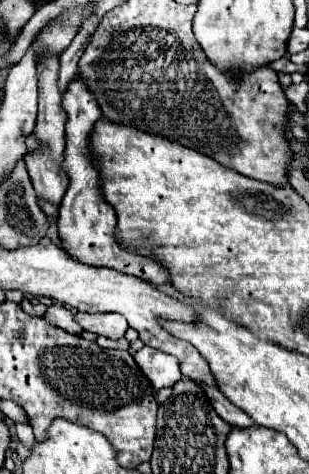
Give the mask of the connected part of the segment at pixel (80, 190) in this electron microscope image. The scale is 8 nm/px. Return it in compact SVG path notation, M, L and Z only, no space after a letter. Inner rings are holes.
M76 76L64 94L62 106L68 112L68 122L66 122L66 154L62 168L70 176L70 186L64 194L64 200L60 204L60 218L58 218L58 234L62 240L62 248L68 252L70 258L78 258L78 262L88 264L88 266L106 266L130 276L136 276L140 280L146 280L154 286L166 284L168 282L168 272L154 260L154 258L144 258L132 252L126 252L118 246L114 240L114 228L116 228L116 214L114 208L106 204L100 192L100 176L98 170L92 166L90 160L90 150L88 150L88 136L96 124L96 120L102 116L98 110L96 98L90 94L88 86L80 76Z

